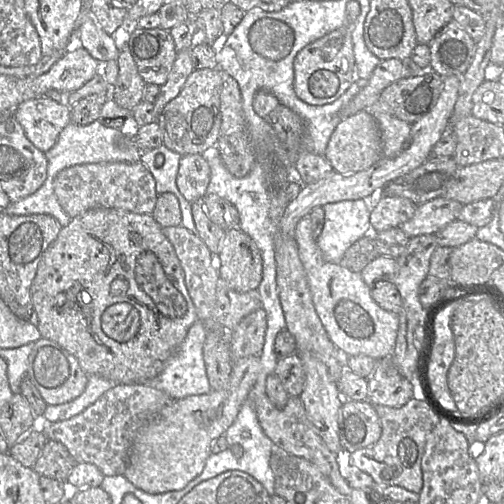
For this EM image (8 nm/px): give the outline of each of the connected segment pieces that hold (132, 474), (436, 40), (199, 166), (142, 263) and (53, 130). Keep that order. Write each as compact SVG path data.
M259 356L233 361L229 384L206 394L172 399L152 415L134 434L125 477L137 488L151 494L181 490L204 469L214 441L235 421L260 371Z
M454 20L445 25L428 44L429 69L446 78L461 76L469 67L476 41Z
M201 154L181 157L176 185L186 200L191 203L203 200L209 181L210 166Z
M91 209L71 218L66 225L63 225L38 265L31 286L31 298L34 308L34 323L41 337L57 343L75 356L79 365L88 376L101 376L115 385L147 384L157 377L171 357L179 350L188 330L198 319L195 306L184 282L183 269L172 244L164 235L162 227L151 214L137 214L121 209Z
M50 97L21 103L13 116L28 140L44 153L55 145L61 131L71 123L70 106Z

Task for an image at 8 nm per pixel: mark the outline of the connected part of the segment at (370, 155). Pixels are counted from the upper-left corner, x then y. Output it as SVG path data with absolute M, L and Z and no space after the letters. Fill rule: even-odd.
M364 110L342 120L332 133L323 155L334 171L352 174L366 170L382 157L382 142L376 120Z

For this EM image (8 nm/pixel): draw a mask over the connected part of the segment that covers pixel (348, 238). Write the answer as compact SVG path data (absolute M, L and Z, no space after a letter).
M367 199L344 200L323 206L325 220L316 243L325 260L340 263L345 251L371 233L371 203Z

